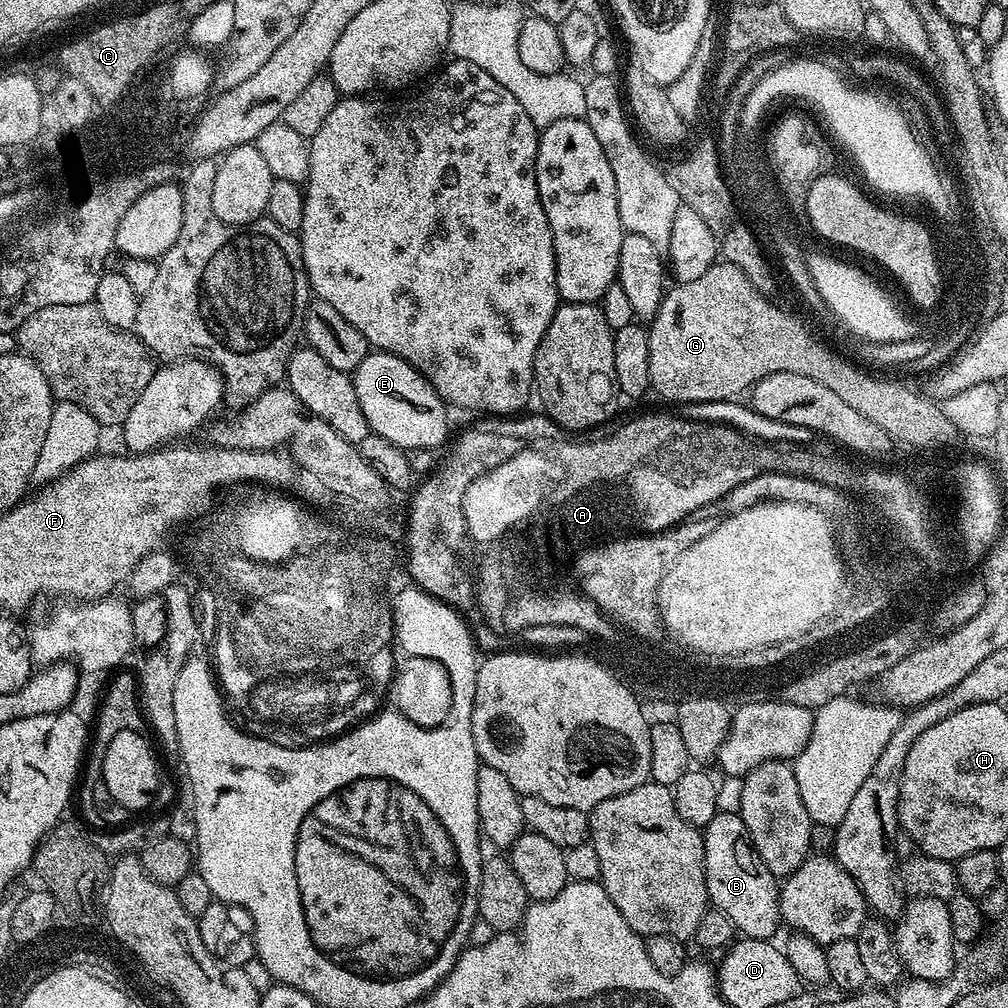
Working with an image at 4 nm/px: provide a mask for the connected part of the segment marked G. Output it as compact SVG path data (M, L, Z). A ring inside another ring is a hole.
M714 263L706 274L694 278L694 282L676 284L664 294L660 309L647 325L650 342L650 388L664 400L681 400L684 404L700 404L703 400L728 400L739 392L747 393L752 385L770 374L802 374L802 378L814 378L829 390L834 390L846 406L858 410L870 422L886 430L894 442L900 440L912 448L932 448L935 444L952 444L958 439L956 428L946 418L943 407L927 395L915 392L896 380L883 380L871 376L872 372L857 366L839 351L829 349L815 335L805 335L797 323L781 315L776 306L764 303L756 295L755 286L738 270L738 266L725 267Z

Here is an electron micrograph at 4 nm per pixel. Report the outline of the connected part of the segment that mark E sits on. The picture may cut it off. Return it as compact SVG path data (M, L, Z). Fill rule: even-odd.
M369 351L368 356L362 358L362 362L356 367L354 383L358 402L362 406L362 414L366 414L366 422L375 435L388 439L405 450L418 448L436 450L444 439L445 441L449 439L446 432L448 426L444 423L444 411L446 411L444 400L422 373L414 365L407 364L400 356L392 352Z

